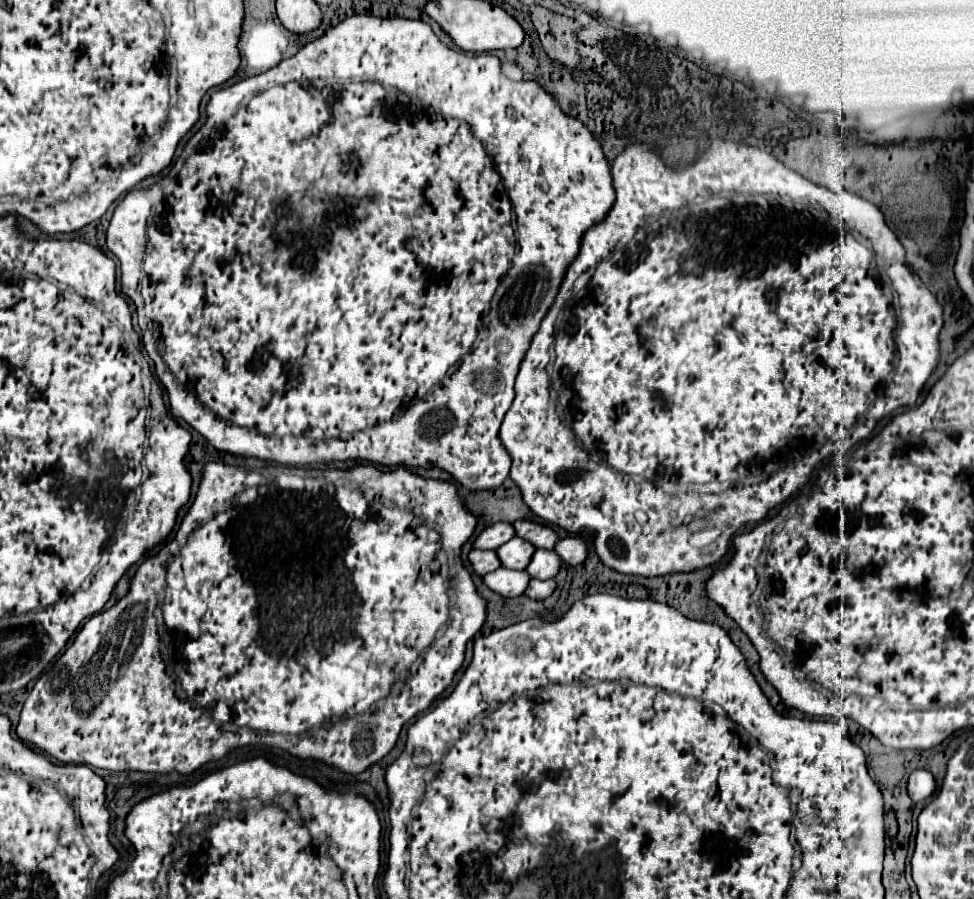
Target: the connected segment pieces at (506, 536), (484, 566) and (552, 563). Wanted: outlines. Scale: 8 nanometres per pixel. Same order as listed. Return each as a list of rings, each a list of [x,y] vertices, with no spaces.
[[[494,523],[486,527],[474,541],[474,549],[498,549],[502,543],[514,537],[510,523]]]
[[[470,551],[468,553],[468,561],[470,561],[472,569],[480,577],[500,567],[500,559],[498,559],[498,555],[494,551]]]
[[[536,549],[532,555],[532,561],[526,567],[526,573],[534,579],[550,579],[558,573],[560,567],[560,557],[554,551],[546,549]]]

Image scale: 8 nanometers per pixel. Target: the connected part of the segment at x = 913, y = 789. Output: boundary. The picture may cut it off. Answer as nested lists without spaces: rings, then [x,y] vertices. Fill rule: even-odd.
[[[918,769],[908,779],[908,793],[910,793],[910,799],[914,803],[928,799],[934,793],[934,789],[936,789],[936,781],[934,781],[930,771]]]

